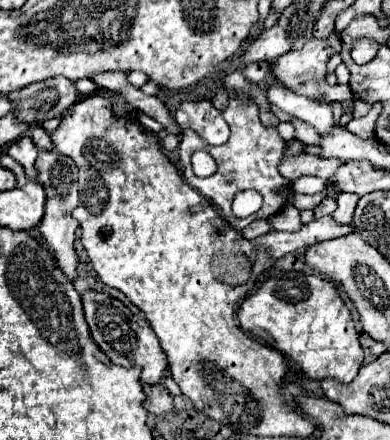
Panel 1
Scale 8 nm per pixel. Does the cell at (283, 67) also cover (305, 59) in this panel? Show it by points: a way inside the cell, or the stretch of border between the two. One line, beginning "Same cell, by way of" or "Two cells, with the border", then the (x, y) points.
Same cell, by way of (297, 68)

